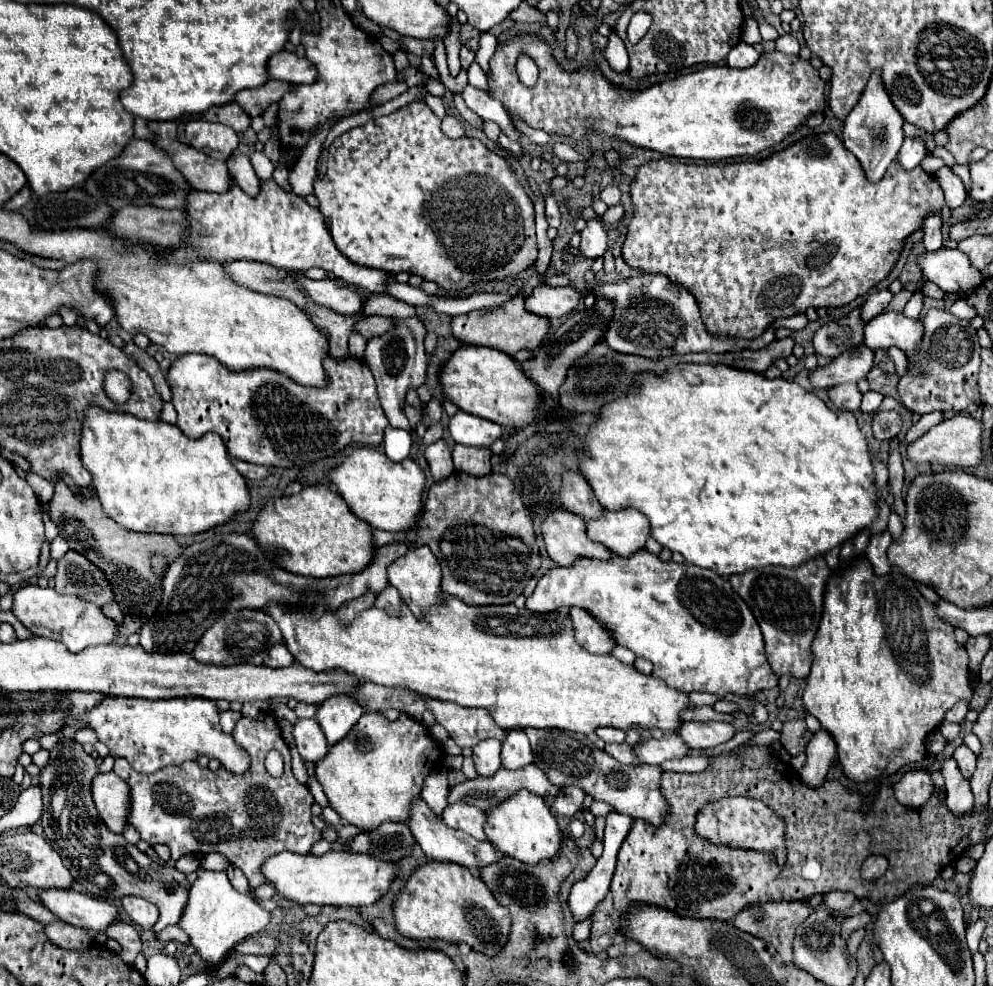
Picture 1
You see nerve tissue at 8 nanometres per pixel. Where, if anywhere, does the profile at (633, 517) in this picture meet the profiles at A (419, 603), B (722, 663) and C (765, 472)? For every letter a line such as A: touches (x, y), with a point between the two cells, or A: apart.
A: apart
B: touches (628, 556)
C: touches (638, 511)

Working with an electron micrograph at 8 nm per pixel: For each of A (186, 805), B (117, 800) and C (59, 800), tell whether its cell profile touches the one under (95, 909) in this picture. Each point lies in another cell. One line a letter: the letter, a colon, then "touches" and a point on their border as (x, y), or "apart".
A: apart
B: apart
C: touches (92, 895)

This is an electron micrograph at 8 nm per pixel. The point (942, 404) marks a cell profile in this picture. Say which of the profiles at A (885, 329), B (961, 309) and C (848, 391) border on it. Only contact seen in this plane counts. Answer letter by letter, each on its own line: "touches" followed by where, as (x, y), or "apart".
A: touches (921, 340)
B: touches (957, 316)
C: apart

